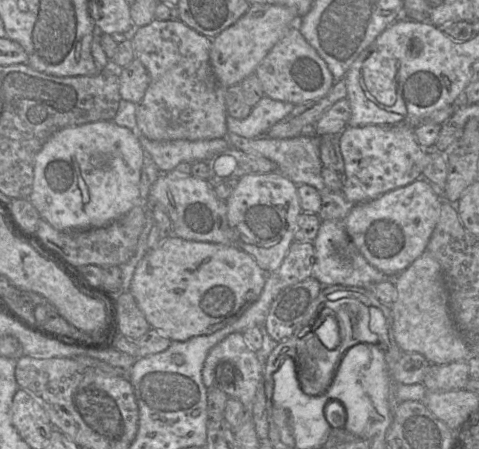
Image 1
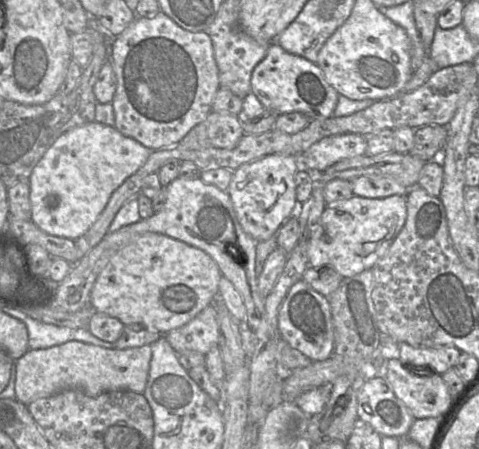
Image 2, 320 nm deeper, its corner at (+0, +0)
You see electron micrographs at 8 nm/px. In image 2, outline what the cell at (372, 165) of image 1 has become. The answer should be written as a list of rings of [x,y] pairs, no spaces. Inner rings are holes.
[[[341,134],[324,137],[297,156],[300,166],[311,173],[324,172],[341,160],[366,154],[366,137]]]

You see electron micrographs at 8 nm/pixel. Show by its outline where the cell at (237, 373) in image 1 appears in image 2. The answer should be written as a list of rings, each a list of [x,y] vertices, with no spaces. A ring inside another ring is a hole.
[[[206,306],[185,325],[162,335],[176,353],[195,351],[206,355],[213,346],[218,345],[219,330],[215,307]]]

